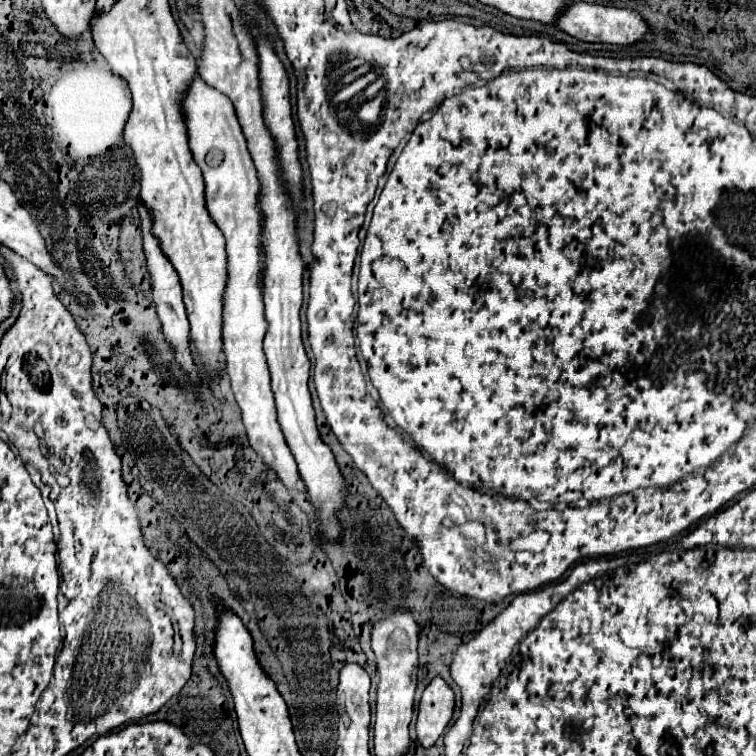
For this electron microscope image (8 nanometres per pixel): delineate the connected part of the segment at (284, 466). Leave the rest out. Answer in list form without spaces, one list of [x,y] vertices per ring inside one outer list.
[[[198,75],[192,79],[190,89],[182,99],[184,125],[188,131],[188,145],[194,155],[196,165],[202,169],[206,185],[206,209],[212,221],[226,237],[228,255],[228,283],[224,291],[224,355],[226,355],[226,375],[230,377],[236,403],[242,409],[242,421],[250,439],[252,449],[270,465],[280,481],[288,489],[306,491],[292,453],[284,443],[284,435],[276,421],[276,403],[270,389],[270,373],[266,365],[266,355],[262,351],[262,339],[268,329],[264,319],[264,303],[258,287],[260,275],[260,213],[256,209],[258,201],[258,175],[250,151],[246,147],[246,137],[240,129],[236,111],[226,95],[206,85]]]

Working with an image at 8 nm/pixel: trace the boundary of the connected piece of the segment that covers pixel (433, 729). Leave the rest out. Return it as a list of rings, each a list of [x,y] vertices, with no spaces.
[[[436,677],[424,689],[416,719],[416,733],[422,747],[432,747],[452,719],[454,693],[444,679]]]

